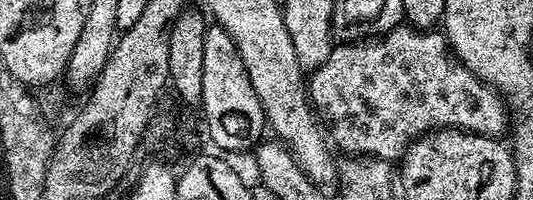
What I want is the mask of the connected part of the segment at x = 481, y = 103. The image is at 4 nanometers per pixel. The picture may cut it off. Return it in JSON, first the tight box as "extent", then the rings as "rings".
{"extent":[307,24,511,159],"rings":[[[398,24],[394,30],[368,40],[334,45],[328,62],[308,75],[307,97],[316,113],[329,121],[332,145],[346,150],[344,153],[349,156],[400,159],[414,140],[438,128],[460,128],[470,134],[501,136],[511,122],[505,99],[455,61],[444,33],[436,29],[414,30],[408,24]]]}

